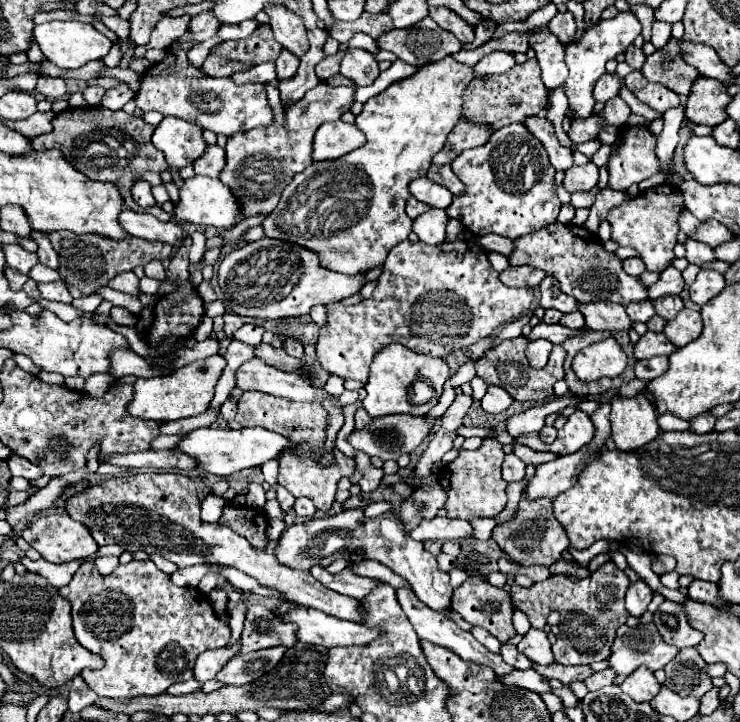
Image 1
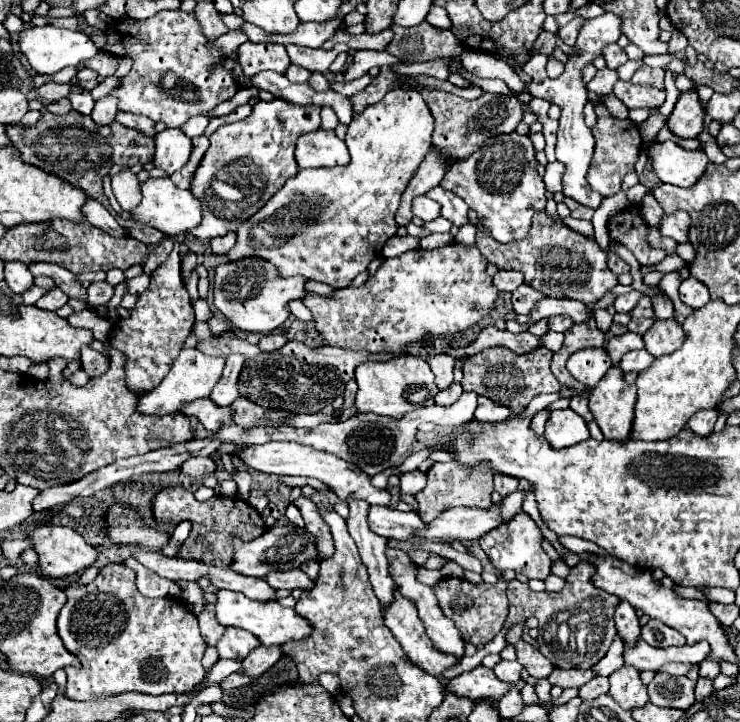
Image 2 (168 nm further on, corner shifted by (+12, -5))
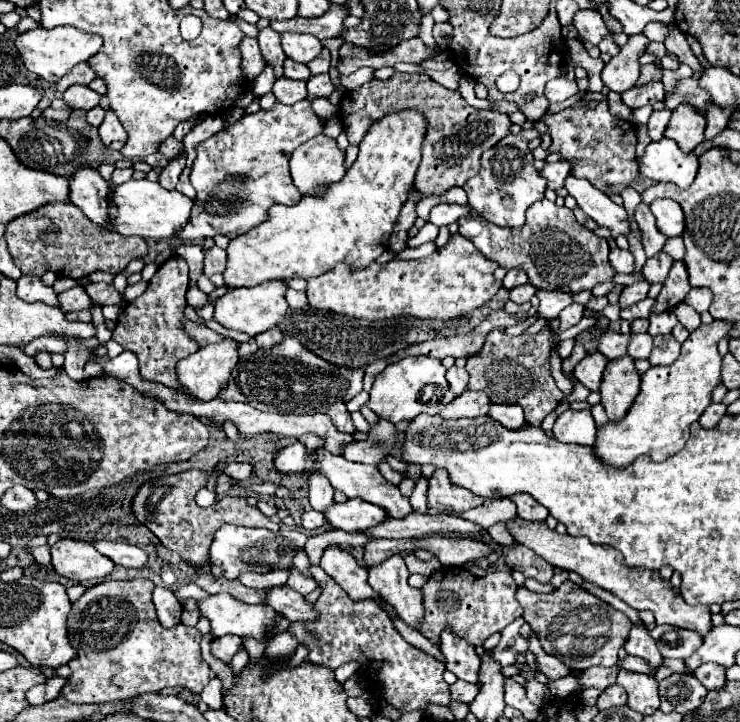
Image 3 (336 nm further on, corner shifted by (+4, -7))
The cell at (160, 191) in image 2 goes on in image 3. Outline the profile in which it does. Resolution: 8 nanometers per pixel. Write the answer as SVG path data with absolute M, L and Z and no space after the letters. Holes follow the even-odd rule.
M130 180L110 190L110 202L116 206L116 218L106 220L104 228L114 230L122 236L140 236L140 238L174 238L176 230L182 228L192 210L192 200L182 196L176 190L164 190L158 182L150 180Z

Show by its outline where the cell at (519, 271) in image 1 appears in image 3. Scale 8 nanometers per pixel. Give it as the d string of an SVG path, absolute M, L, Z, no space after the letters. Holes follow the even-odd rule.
M512 268L512 270L508 270L508 274L506 274L504 280L502 280L502 284L504 284L506 290L510 290L510 288L514 288L514 286L520 286L520 284L526 284L526 282L528 282L528 276L526 276L526 272L524 272L522 268Z

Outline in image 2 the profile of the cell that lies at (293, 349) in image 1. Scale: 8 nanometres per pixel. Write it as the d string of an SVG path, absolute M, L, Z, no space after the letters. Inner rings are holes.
M262 336L258 348L260 348L262 352L270 352L270 350L282 348L286 342L288 342L288 340L286 340L284 336Z

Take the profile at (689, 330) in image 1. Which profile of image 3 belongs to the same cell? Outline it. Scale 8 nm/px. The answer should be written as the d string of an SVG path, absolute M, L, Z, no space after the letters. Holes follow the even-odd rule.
M664 334L664 336L654 338L654 348L648 360L652 366L668 366L678 356L680 356L680 342L676 342L672 334Z

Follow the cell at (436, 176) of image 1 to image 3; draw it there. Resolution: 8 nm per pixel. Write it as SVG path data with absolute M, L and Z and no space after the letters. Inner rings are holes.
M538 200L528 208L524 228L500 228L474 214L458 220L460 234L468 238L488 260L504 268L524 268L530 284L544 290L562 288L564 292L590 290L594 284L610 282L614 268L608 262L608 242L580 226L566 206L556 206L550 200Z

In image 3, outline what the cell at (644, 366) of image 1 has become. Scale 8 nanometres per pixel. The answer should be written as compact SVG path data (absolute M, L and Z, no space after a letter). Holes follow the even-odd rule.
M630 334L630 344L628 344L628 354L636 358L648 358L652 350L652 336L650 334Z

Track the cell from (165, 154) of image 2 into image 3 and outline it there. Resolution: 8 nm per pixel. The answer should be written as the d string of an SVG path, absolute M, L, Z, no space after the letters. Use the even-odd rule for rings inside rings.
M184 154L168 162L168 166L162 170L162 174L160 174L160 180L158 180L162 188L174 190L174 186L176 186L176 182L178 182L178 176L182 174L182 170L184 170L184 166L186 166L184 162L186 162L186 156L184 156Z

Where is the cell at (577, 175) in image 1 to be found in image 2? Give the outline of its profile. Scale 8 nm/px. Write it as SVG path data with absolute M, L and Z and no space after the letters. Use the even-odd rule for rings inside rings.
M560 162L548 164L546 166L546 174L544 174L546 190L562 192L562 176L564 176L564 164L560 164Z

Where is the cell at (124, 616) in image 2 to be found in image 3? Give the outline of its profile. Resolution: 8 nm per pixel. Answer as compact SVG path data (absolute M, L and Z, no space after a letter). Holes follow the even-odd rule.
M106 580L90 586L76 604L72 604L68 616L70 644L76 650L76 658L68 662L72 674L62 688L62 696L74 704L102 704L112 700L128 700L146 692L160 692L168 686L184 686L194 694L200 694L210 680L210 668L200 656L202 634L196 628L184 624L166 630L156 618L152 604L154 584L150 580Z

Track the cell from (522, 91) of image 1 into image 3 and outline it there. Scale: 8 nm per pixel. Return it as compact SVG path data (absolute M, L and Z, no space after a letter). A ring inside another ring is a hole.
M396 72L390 80L370 80L364 86L350 90L340 102L340 120L344 124L348 142L358 146L366 136L370 124L376 120L402 110L418 110L428 120L428 134L422 144L422 160L414 178L414 188L422 196L440 196L454 186L466 184L468 178L476 176L480 170L480 156L502 140L512 122L506 114L476 110L466 104L466 100L424 74L400 74Z

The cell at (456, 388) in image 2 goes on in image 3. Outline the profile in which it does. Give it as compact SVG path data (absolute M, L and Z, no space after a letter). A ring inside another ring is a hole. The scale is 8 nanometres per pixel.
M452 366L448 372L446 372L446 378L450 382L450 388L456 396L460 396L464 390L466 390L466 384L468 384L468 372L464 368L458 368L458 366Z

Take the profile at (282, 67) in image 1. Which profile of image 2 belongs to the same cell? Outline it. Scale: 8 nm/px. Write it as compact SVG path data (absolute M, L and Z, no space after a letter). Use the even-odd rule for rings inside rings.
M244 42L238 48L238 62L246 76L252 76L262 70L272 70L272 72L284 74L284 70L288 70L288 66L292 64L284 46L252 44L252 42Z

